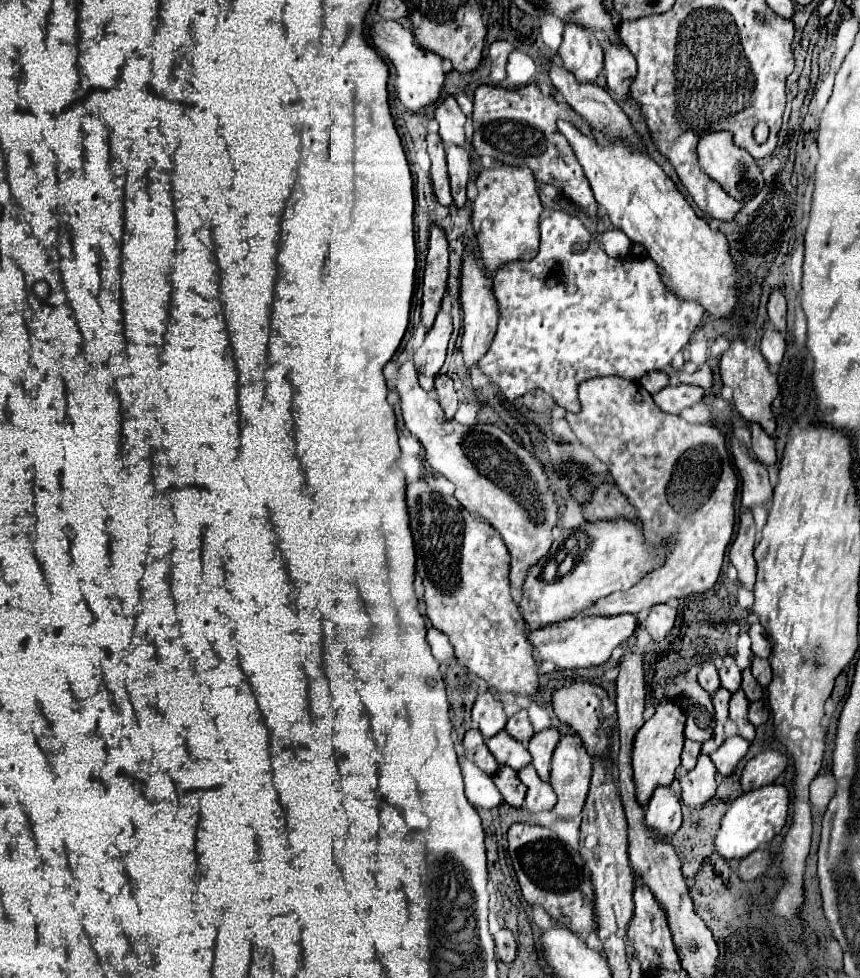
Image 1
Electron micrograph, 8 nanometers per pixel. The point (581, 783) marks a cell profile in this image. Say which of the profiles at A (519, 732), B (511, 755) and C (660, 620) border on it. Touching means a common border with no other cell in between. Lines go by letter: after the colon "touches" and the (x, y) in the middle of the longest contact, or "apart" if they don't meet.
A: apart
B: apart
C: apart

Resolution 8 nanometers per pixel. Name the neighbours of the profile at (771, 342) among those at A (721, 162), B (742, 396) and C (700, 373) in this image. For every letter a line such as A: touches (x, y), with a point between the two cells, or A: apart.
A: apart
B: touches (765, 360)
C: apart

